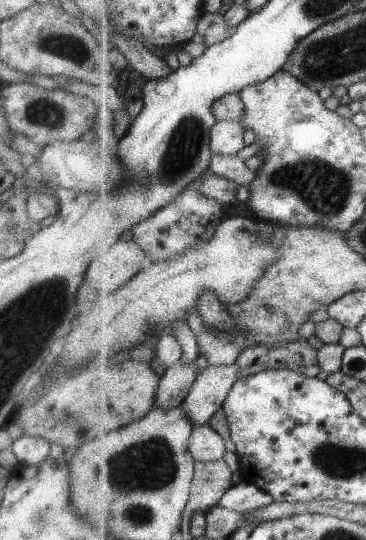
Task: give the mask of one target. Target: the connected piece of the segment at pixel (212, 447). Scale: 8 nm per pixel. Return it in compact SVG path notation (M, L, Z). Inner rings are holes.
M210 424L196 426L191 433L189 450L196 462L217 462L222 460L227 452L226 439L217 430L212 429Z

